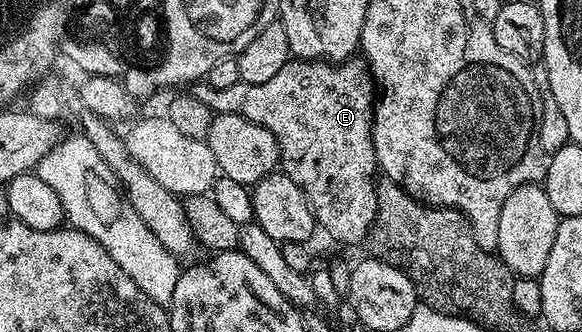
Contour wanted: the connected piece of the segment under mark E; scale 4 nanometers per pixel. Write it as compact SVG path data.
M351 57L344 63L327 63L313 59L291 58L269 81L252 85L239 81L229 89L214 91L209 83L193 84L192 94L220 115L242 115L256 125L264 125L278 142L281 174L292 177L308 197L317 226L342 243L358 243L370 234L378 212L376 164L372 141L372 120L376 106L376 84L369 66L361 58Z

